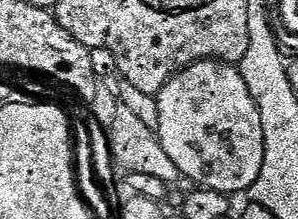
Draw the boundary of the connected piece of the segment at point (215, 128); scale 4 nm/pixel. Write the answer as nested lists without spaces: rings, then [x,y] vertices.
[[[198,60],[187,68],[182,68],[170,82],[159,92],[158,97],[159,129],[157,135],[165,147],[169,158],[176,163],[180,175],[193,181],[194,185],[203,188],[213,189],[214,192],[225,193],[230,196],[237,195],[237,192],[246,193],[256,184],[264,168],[264,126],[261,121],[260,108],[257,106],[253,94],[249,94],[249,86],[245,86],[245,78],[240,74],[238,67],[221,60]]]

